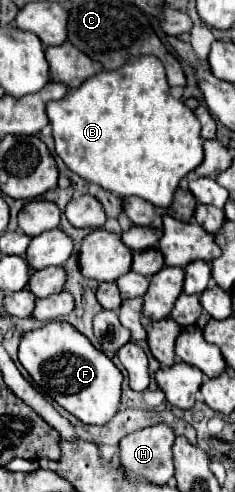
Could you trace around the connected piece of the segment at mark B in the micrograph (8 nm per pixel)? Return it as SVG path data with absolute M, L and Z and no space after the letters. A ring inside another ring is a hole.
M154 55L130 59L116 71L102 71L86 79L64 99L50 101L46 111L54 127L52 135L56 141L56 153L62 157L68 169L88 183L96 183L122 199L142 197L156 207L170 207L180 181L204 159L200 121L192 109L188 109L180 99L172 97L170 85L166 83L164 65Z

